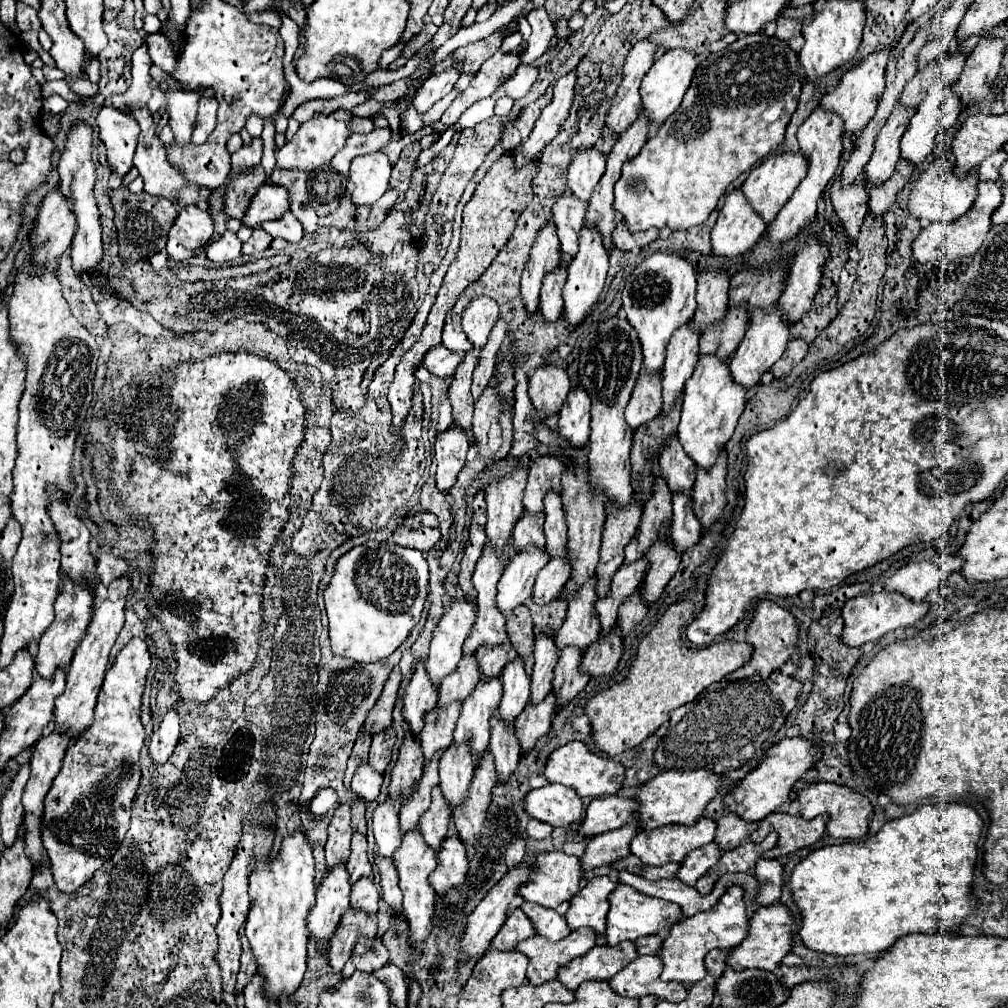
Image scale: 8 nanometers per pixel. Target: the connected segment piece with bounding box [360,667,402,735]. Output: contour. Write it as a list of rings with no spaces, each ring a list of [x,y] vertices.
[[[394,667],[386,685],[384,685],[384,691],[382,691],[378,703],[370,709],[366,723],[360,731],[366,731],[366,733],[372,735],[372,733],[380,733],[382,729],[386,729],[392,723],[392,709],[394,709],[394,703],[396,703],[396,693],[398,693],[400,681],[402,681],[400,667]]]

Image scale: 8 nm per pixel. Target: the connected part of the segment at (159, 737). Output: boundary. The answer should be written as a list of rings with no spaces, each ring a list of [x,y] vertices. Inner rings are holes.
[[[170,709],[150,739],[148,751],[154,763],[164,763],[174,753],[178,741],[180,741],[180,715],[176,709]]]

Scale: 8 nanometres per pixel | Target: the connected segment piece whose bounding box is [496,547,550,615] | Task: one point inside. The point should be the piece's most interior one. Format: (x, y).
(518, 579)

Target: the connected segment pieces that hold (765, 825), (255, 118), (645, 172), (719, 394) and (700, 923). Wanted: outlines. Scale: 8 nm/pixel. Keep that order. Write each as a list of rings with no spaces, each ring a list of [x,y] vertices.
[[[764,819],[759,822],[759,828],[750,835],[750,840],[754,843],[760,843],[772,830],[772,825]]]
[[[250,115],[248,119],[246,119],[246,129],[248,129],[248,133],[252,135],[252,137],[260,137],[260,133],[262,133],[262,125],[264,125],[264,119],[260,117],[260,115]]]
[[[764,33],[746,35],[718,53],[710,53],[708,59],[698,65],[694,81],[678,111],[670,115],[662,129],[646,141],[642,151],[622,167],[622,177],[616,183],[614,207],[628,223],[630,231],[636,233],[650,227],[680,231],[704,223],[716,209],[726,187],[784,141],[786,125],[798,107],[800,89],[802,67],[798,53],[778,37],[768,37]]]
[[[714,355],[700,357],[690,381],[684,387],[682,415],[678,425],[678,441],[698,469],[710,471],[710,467],[716,463],[718,455],[724,451],[724,445],[734,435],[734,429],[738,425],[744,407],[746,407],[746,389],[732,381],[728,363],[720,361]]]
[[[732,885],[726,889],[722,899],[714,905],[714,909],[698,913],[694,917],[686,917],[680,923],[672,925],[662,949],[660,957],[664,961],[662,979],[664,981],[680,981],[686,985],[692,985],[706,977],[704,969],[704,955],[712,949],[734,949],[738,947],[744,937],[748,935],[750,917],[746,913],[744,905],[744,889],[740,885]]]

